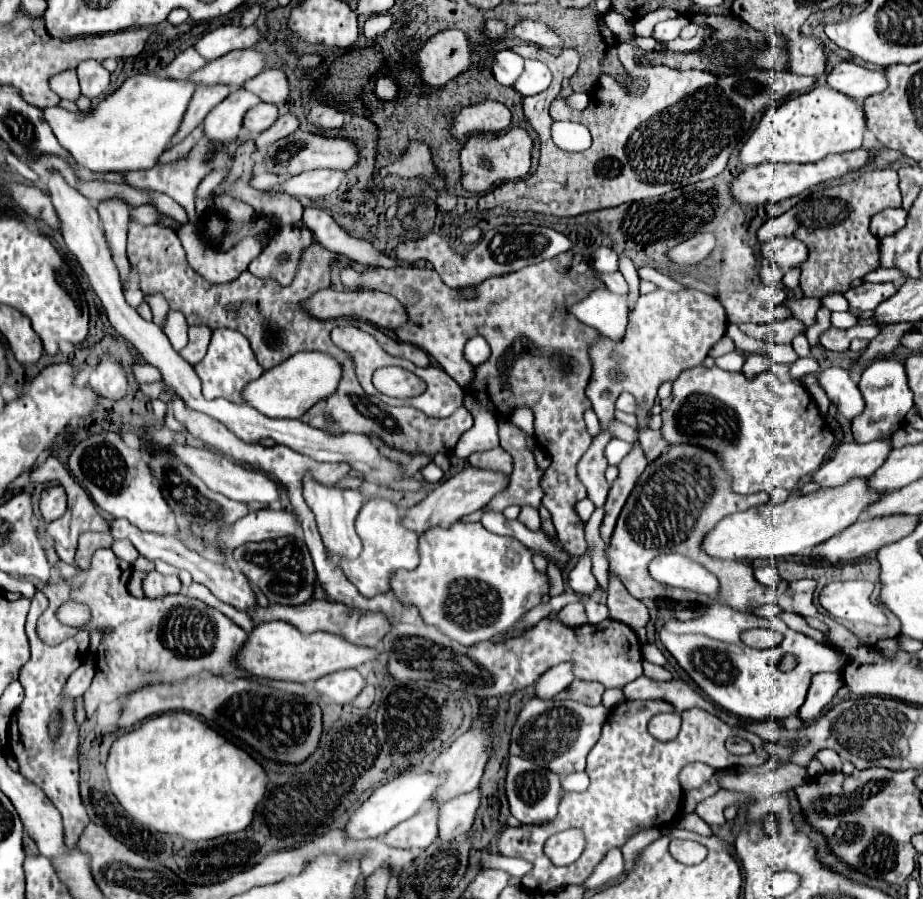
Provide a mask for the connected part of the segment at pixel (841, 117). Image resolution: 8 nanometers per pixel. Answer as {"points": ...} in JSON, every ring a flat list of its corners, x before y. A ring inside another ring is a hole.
{"points":[[817,86,775,108,769,108,739,150,739,160,745,166,757,166,763,162,819,162,827,154,859,150,863,144,863,128,865,114,861,104,837,90]]}

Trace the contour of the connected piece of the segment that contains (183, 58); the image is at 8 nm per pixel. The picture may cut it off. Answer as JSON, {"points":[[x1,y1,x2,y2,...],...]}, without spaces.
{"points":[[187,48,185,52,181,52,171,64,165,66,165,76,169,78,177,78,177,80,185,80,189,74,193,74,195,70,203,68,207,62,193,50]]}

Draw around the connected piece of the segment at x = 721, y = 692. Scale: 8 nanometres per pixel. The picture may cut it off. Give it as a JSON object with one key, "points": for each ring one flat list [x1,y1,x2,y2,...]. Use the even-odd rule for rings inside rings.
{"points":[[757,616,757,628,773,628,783,634,781,644,769,650,755,650,745,644,727,644,721,640,713,640,703,634,689,634,679,632,679,624,673,630,671,620,665,622,665,626,659,632,659,638,663,646,671,652,671,656,679,662,681,668,687,670,687,674,697,682,697,686,719,706,723,706,727,712,743,718,743,720,783,720,791,714,795,714,801,704,805,702,807,688,811,684,811,678,815,672,841,672,847,664,847,658,843,654,837,654,837,650,823,646,821,642,805,636,803,632,791,630,781,620,767,620],[785,652,793,652,799,660,797,668,791,672,781,672,779,662]]}

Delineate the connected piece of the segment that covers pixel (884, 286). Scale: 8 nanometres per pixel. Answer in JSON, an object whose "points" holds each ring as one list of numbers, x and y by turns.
{"points":[[863,282,859,288,851,288,843,295,850,303,850,312,859,317,860,314,856,312,875,310,883,300,887,300,895,292,897,292,897,288,891,282,881,282,881,284]]}

